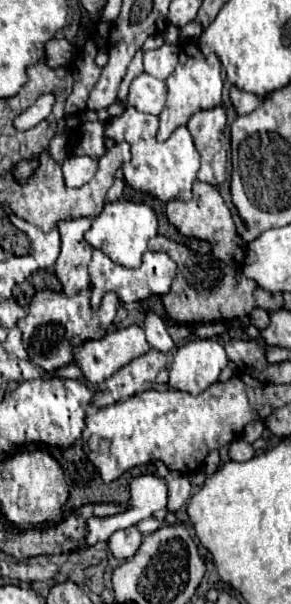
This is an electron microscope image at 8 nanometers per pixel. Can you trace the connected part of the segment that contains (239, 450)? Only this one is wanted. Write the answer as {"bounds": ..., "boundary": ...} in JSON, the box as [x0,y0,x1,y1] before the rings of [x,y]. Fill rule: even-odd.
{"bounds":[229,439,255,461],"boundary":[[[243,439],[233,441],[231,447],[229,447],[229,459],[231,461],[249,461],[253,455],[255,455],[253,445],[247,443],[247,441],[243,441]]]}

